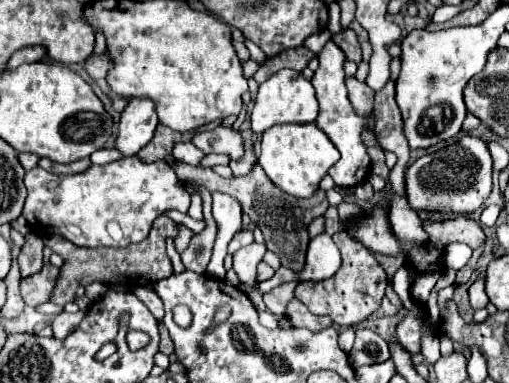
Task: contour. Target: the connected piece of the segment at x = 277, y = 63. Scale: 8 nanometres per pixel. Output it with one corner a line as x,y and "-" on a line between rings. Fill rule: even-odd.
307,47
287,49
287,51
279,53
279,55
267,59
267,61
259,67
259,71
253,75
253,79
255,79
257,83
267,81
273,73
277,73
279,69
285,69
285,67
289,67
289,69
297,69
297,71
303,71
303,69
307,67
307,63
309,63
313,57
315,57
315,53
309,51

